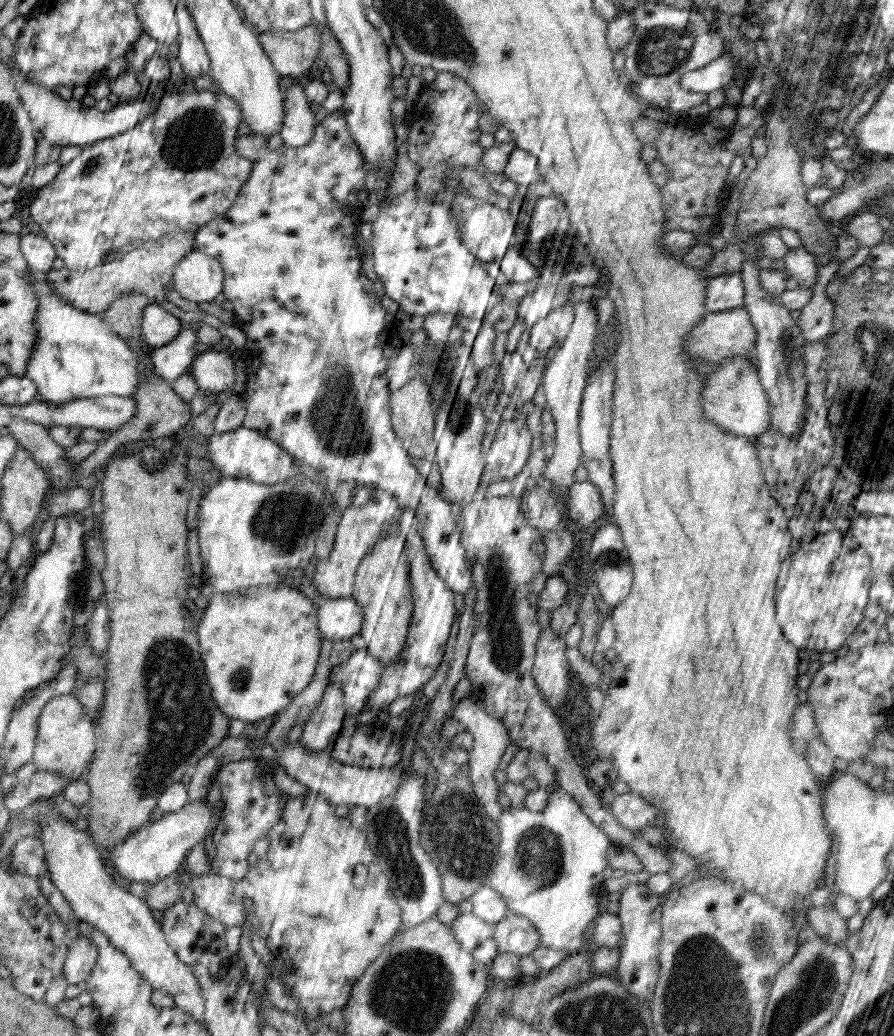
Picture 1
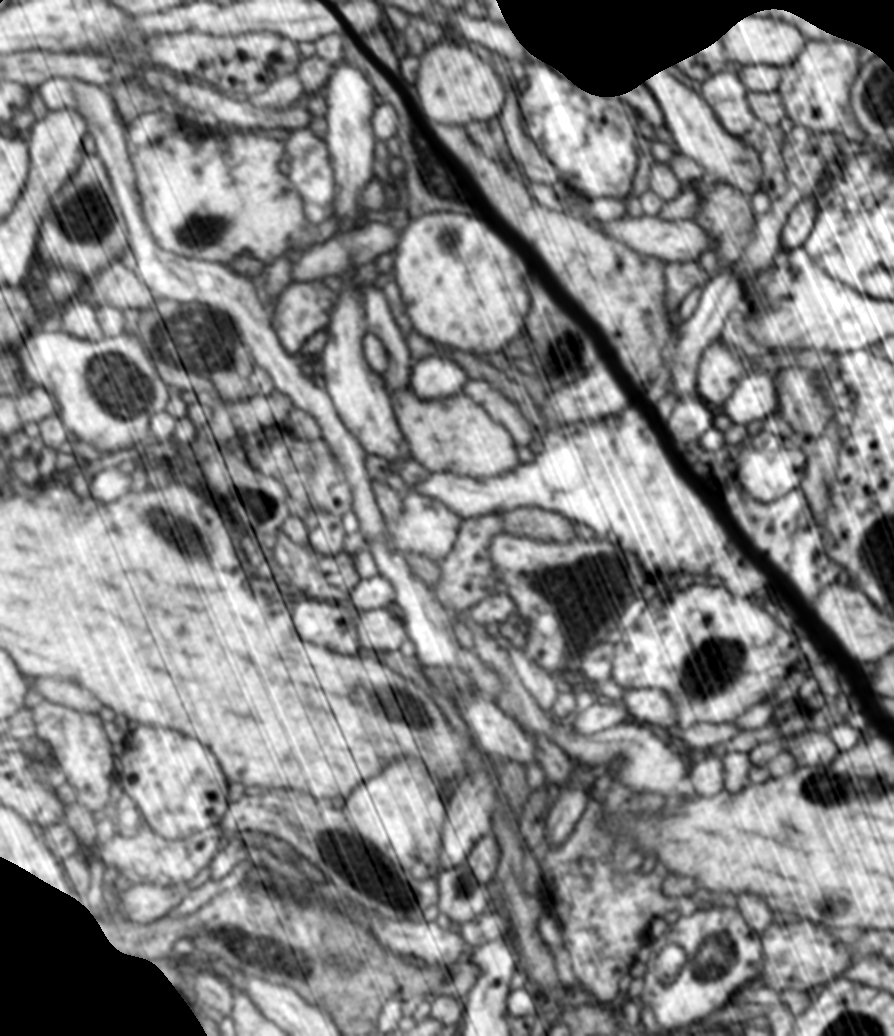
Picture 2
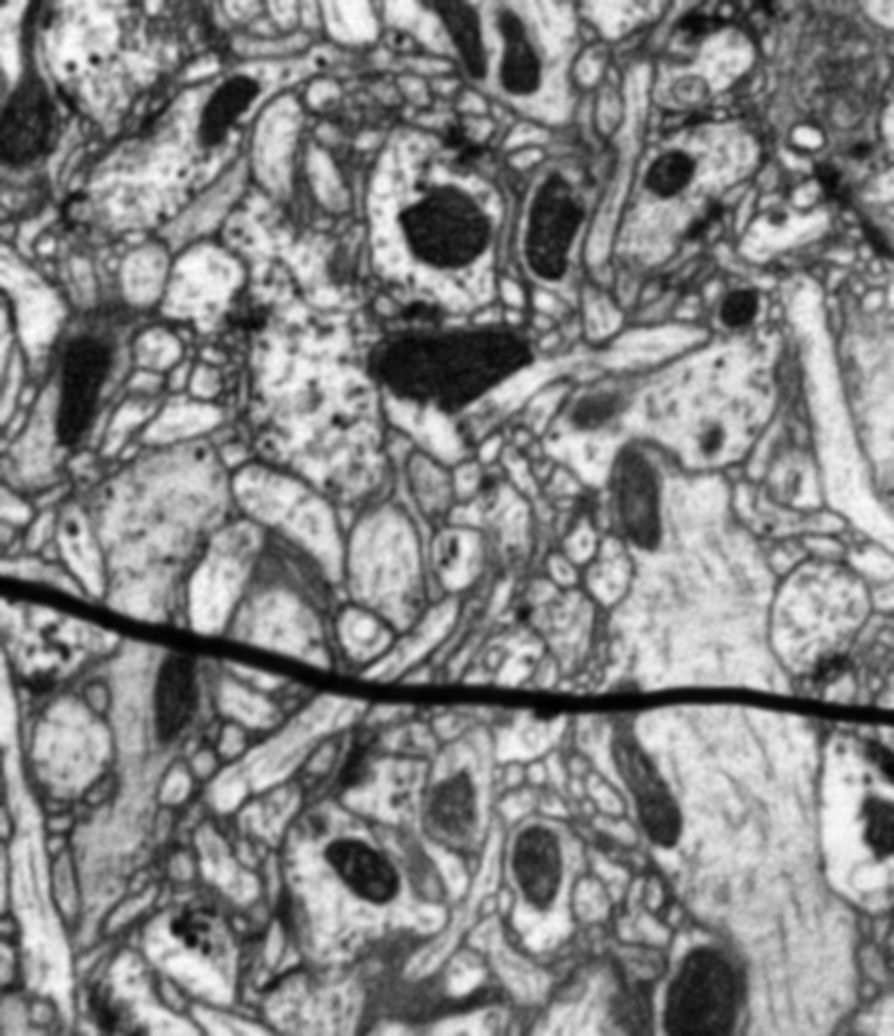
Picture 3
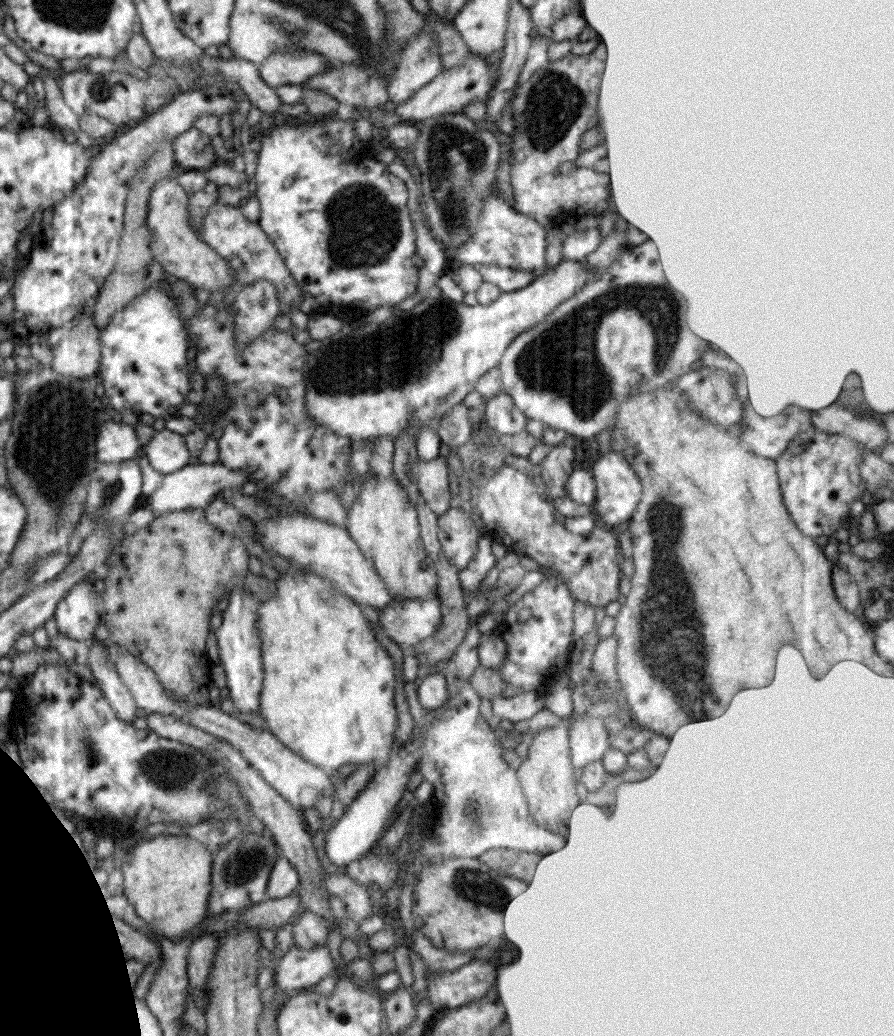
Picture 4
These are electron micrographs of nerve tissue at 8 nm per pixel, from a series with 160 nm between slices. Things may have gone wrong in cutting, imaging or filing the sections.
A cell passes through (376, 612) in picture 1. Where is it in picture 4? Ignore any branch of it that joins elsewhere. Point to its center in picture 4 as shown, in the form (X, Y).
(384, 520)

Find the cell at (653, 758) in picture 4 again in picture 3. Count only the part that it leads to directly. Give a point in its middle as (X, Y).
(609, 800)

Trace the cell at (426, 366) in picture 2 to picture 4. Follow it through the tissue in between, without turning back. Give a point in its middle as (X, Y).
(408, 623)

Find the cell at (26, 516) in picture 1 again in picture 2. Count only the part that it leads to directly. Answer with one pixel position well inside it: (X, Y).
(724, 212)

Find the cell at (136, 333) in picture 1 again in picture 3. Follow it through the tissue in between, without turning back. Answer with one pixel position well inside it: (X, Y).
(143, 273)

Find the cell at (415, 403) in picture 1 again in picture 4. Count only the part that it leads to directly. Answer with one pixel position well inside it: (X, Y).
(431, 477)

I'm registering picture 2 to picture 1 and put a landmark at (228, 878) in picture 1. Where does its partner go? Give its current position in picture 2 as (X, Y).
(286, 125)

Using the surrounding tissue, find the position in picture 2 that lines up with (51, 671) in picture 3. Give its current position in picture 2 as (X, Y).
(515, 105)

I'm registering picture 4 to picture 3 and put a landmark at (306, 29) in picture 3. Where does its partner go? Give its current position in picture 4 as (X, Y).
(158, 94)

